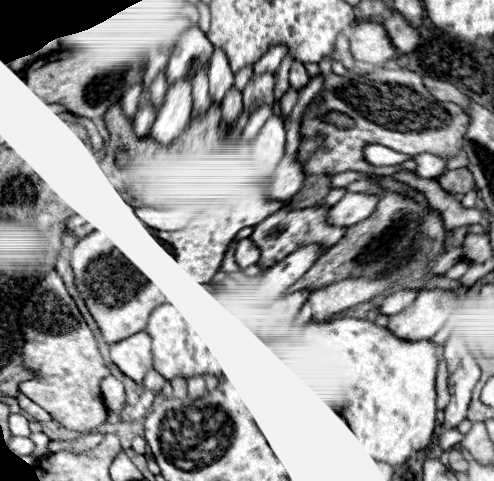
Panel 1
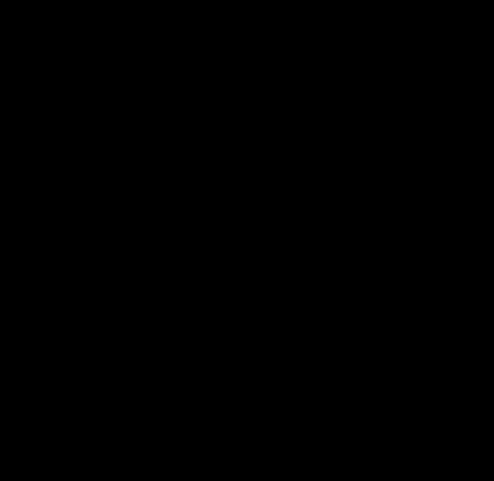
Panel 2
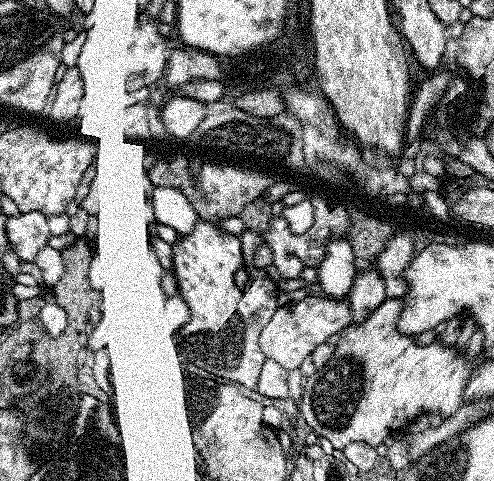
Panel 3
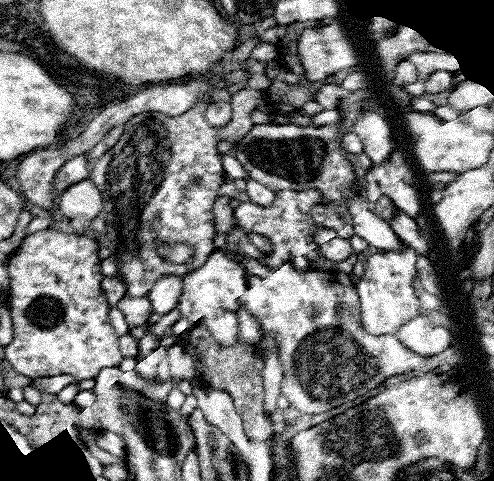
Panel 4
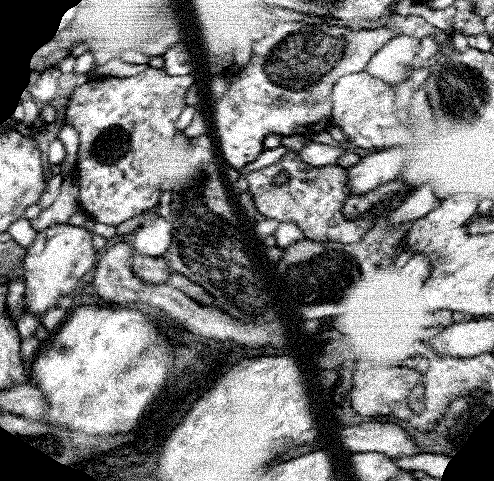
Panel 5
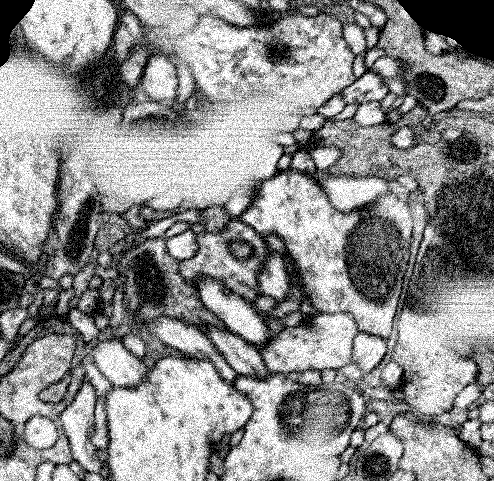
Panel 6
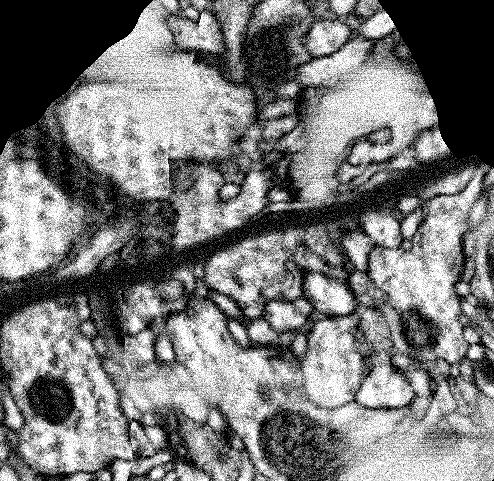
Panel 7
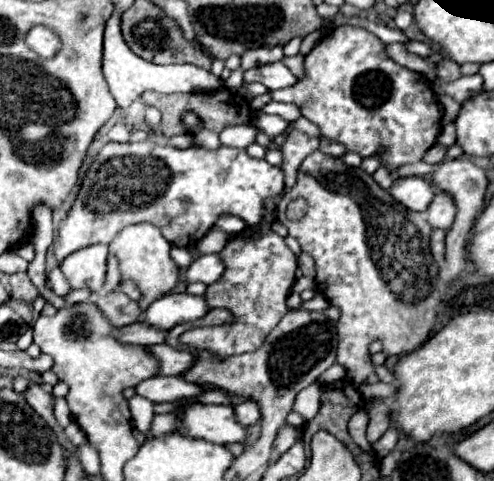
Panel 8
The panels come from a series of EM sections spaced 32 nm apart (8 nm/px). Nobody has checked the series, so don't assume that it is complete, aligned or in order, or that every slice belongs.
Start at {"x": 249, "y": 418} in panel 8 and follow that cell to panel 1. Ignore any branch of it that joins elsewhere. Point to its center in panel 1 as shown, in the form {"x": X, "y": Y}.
{"x": 400, "y": 299}

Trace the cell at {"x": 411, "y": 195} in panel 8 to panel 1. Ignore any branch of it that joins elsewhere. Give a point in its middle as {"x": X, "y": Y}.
{"x": 369, "y": 44}

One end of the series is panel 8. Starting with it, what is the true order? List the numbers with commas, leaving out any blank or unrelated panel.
8, 7, 5, 4, 3, 6, 1

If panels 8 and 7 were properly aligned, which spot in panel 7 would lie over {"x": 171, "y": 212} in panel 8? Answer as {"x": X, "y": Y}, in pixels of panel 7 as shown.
{"x": 282, "y": 394}

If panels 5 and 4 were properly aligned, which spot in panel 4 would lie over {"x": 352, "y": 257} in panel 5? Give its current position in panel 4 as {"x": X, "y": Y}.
{"x": 316, "y": 175}

